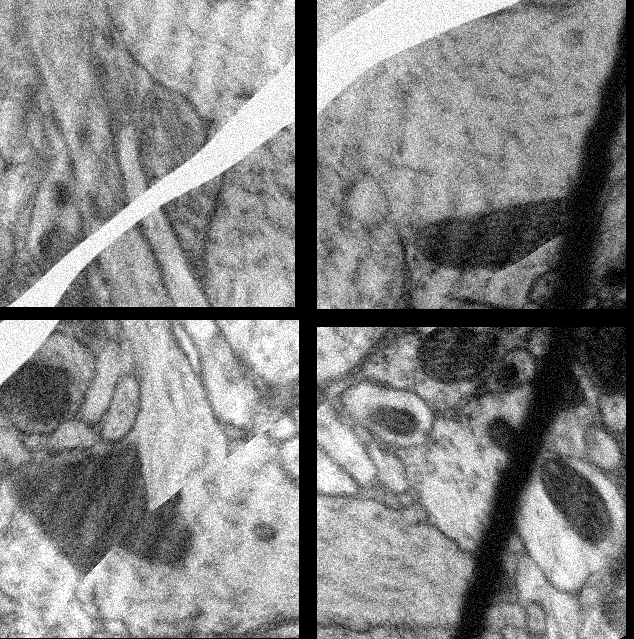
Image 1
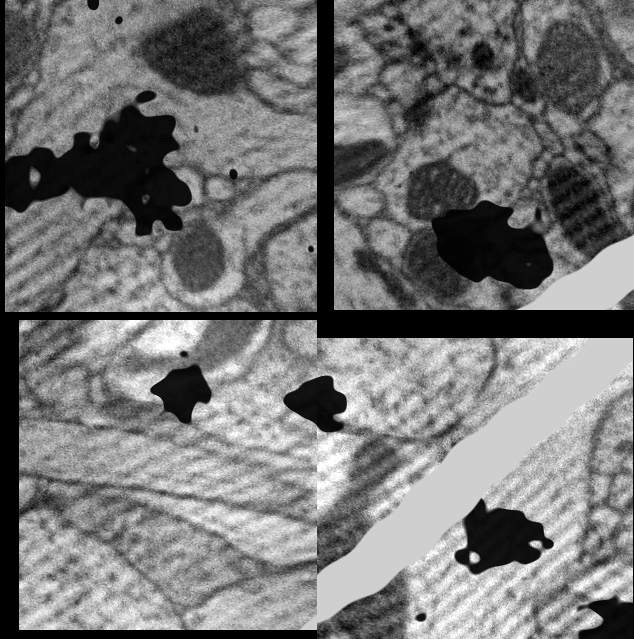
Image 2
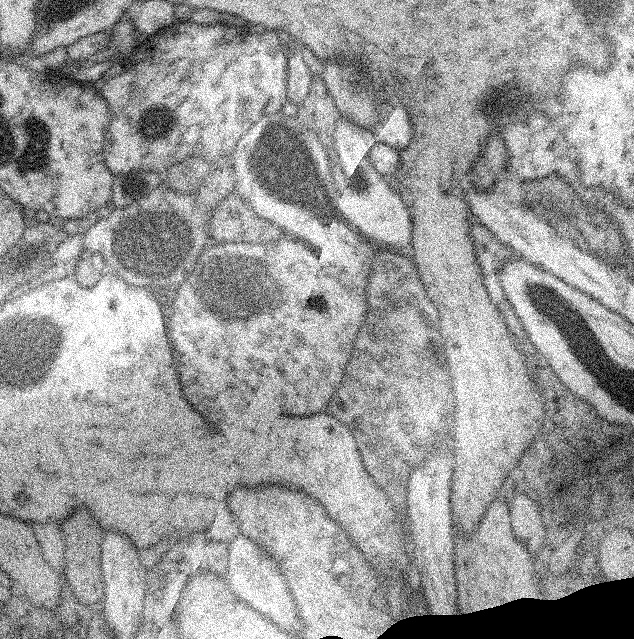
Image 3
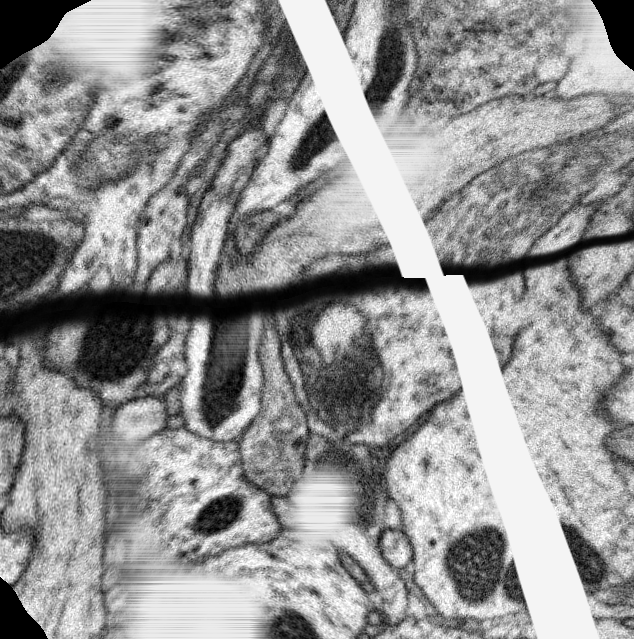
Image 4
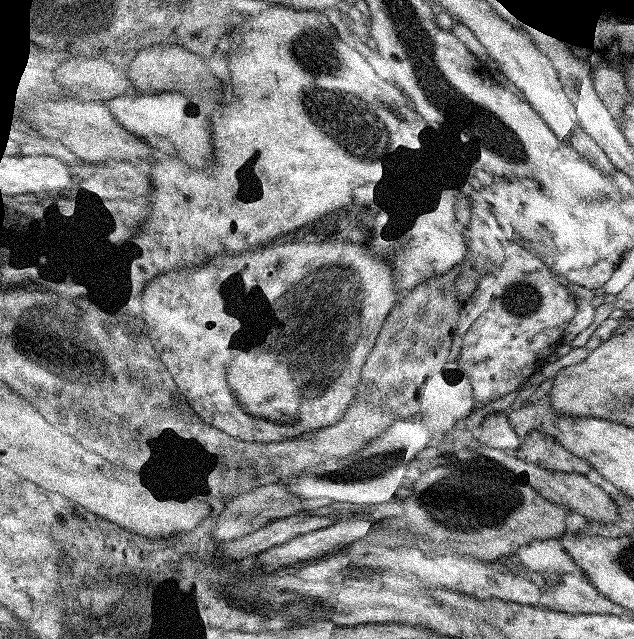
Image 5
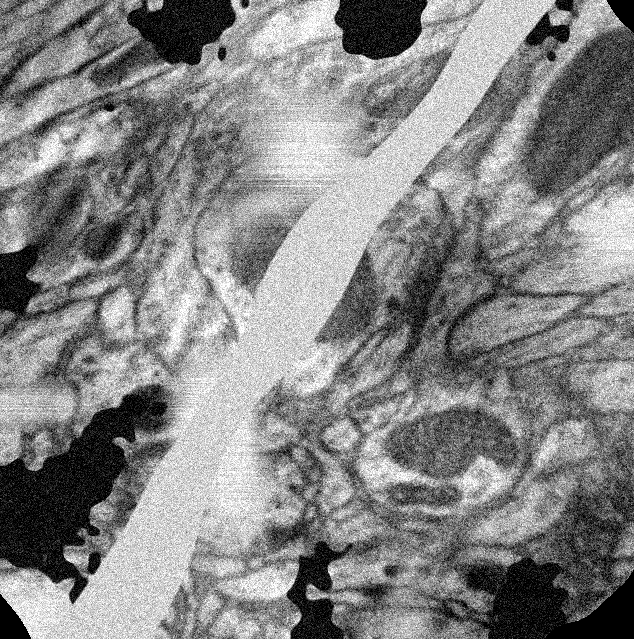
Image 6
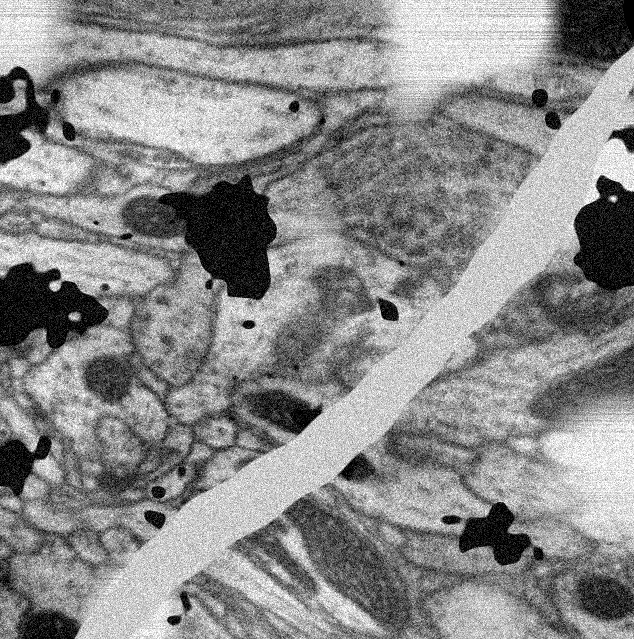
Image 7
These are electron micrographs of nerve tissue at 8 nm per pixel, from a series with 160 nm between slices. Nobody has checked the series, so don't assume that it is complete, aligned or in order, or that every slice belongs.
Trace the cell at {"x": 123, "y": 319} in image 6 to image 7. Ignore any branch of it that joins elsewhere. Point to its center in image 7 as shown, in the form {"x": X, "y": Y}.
{"x": 118, "y": 311}

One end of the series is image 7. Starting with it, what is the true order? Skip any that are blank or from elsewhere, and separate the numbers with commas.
7, 6, 5, 4, 3, 2, 1

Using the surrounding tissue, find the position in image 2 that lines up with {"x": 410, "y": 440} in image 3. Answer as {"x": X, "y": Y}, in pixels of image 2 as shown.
{"x": 226, "y": 543}

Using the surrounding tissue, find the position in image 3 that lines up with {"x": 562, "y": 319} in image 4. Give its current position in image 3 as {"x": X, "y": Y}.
{"x": 212, "y": 476}

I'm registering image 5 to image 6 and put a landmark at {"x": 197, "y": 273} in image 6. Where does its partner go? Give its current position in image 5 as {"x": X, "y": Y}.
{"x": 365, "y": 390}

